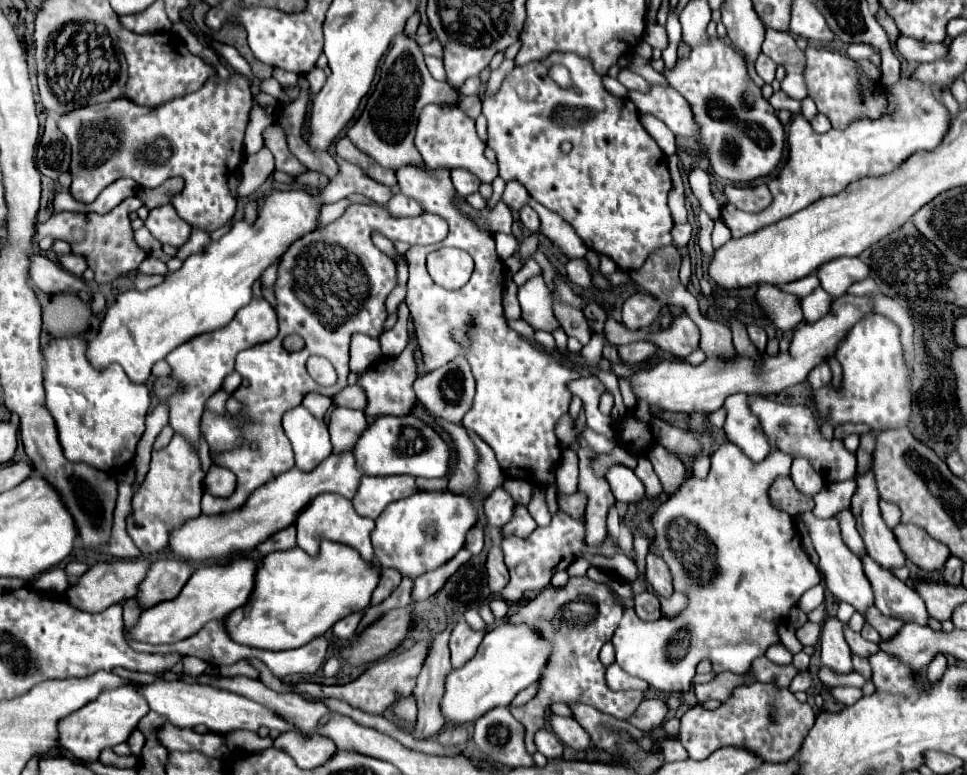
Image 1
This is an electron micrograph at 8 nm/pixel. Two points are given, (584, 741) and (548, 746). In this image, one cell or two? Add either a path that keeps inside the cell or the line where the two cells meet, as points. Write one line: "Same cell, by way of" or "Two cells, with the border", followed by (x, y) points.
Two cells, with the border (546, 725), (548, 725), (548, 727), (551, 728), (551, 730), (557, 735), (557, 738), (565, 745)

